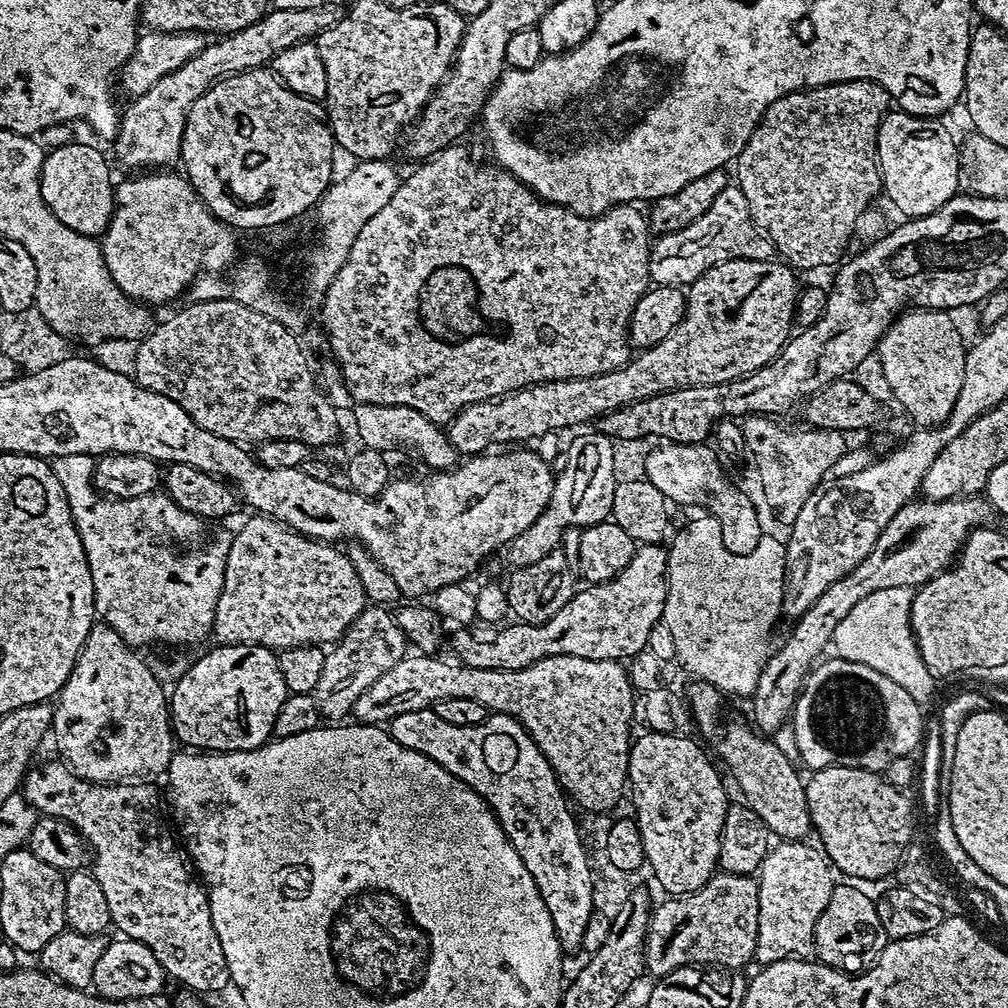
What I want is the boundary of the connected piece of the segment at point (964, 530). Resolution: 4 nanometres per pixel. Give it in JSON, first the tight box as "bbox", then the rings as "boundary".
{"bbox":[750,496,994,734],"boundary":[[[959,496],[953,500],[917,498],[904,504],[902,510],[898,510],[898,514],[894,514],[894,518],[886,522],[886,530],[878,534],[878,542],[874,542],[870,554],[866,554],[866,558],[862,558],[862,562],[858,562],[858,566],[848,576],[843,576],[838,582],[834,582],[834,586],[830,586],[826,594],[822,594],[822,598],[818,598],[818,602],[814,602],[814,606],[810,606],[810,610],[804,612],[795,621],[796,626],[792,634],[785,640],[780,650],[777,653],[775,651],[764,664],[758,686],[750,700],[752,703],[751,723],[761,733],[768,732],[764,734],[775,734],[785,727],[789,723],[792,709],[796,706],[796,699],[800,696],[800,689],[803,688],[809,672],[825,655],[823,652],[827,648],[829,651],[834,630],[838,630],[838,622],[842,622],[842,618],[846,618],[846,614],[850,614],[850,610],[854,610],[854,606],[858,606],[858,602],[862,602],[866,594],[874,594],[874,590],[890,590],[893,586],[915,590],[927,580],[935,578],[939,572],[945,572],[959,557],[960,549],[967,542],[968,535],[976,528],[985,527],[991,521],[988,520],[991,516],[994,516],[992,505],[980,496]]]}

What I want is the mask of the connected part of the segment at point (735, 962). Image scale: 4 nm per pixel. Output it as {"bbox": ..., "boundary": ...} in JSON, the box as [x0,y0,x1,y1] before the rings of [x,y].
{"bbox":[647,871,759,970],"boundary":[[[717,871],[697,892],[659,901],[652,911],[647,947],[664,948],[665,954],[672,956],[672,968],[715,966],[721,970],[740,970],[743,964],[752,964],[759,932],[759,884],[755,875]]]}

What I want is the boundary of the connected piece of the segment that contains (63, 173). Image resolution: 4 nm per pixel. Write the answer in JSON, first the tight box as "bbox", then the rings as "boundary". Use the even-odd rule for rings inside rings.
{"bbox":[40,142,116,238],"boundary":[[[71,142],[51,149],[45,155],[40,171],[40,189],[46,206],[70,230],[93,238],[103,237],[112,221],[112,211],[116,208],[114,179],[108,169],[108,160],[92,144]]]}

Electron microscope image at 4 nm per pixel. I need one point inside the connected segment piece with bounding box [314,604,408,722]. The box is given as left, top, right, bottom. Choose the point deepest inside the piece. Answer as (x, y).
(374, 643)

